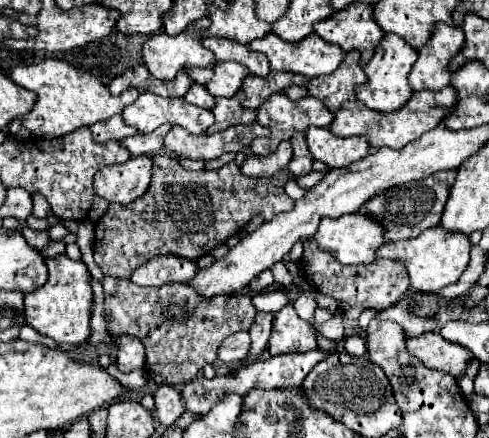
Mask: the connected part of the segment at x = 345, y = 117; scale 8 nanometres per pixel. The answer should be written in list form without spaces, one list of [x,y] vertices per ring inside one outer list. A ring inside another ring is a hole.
[[[448,86],[446,90],[422,90],[414,92],[414,98],[398,114],[378,114],[376,110],[370,110],[362,106],[362,102],[346,102],[338,114],[334,114],[334,122],[330,124],[330,132],[336,136],[366,136],[370,140],[370,146],[380,150],[380,148],[392,148],[392,150],[402,150],[408,142],[414,138],[420,138],[424,132],[436,128],[446,114],[458,104],[458,92],[456,88]]]

